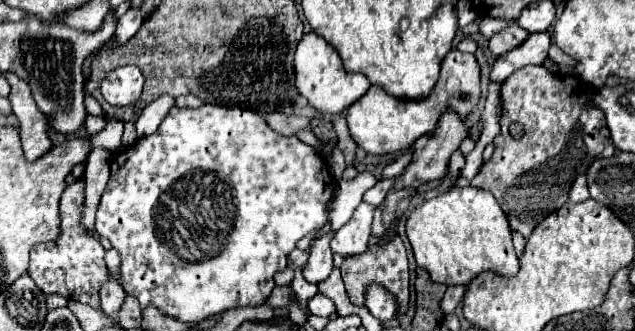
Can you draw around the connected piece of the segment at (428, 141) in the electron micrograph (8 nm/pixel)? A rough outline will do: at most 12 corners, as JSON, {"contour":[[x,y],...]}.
{"contour":[[448,108],[412,146],[414,162],[374,212],[372,234],[396,222],[396,206],[420,184],[442,180],[468,138],[466,118]]}

